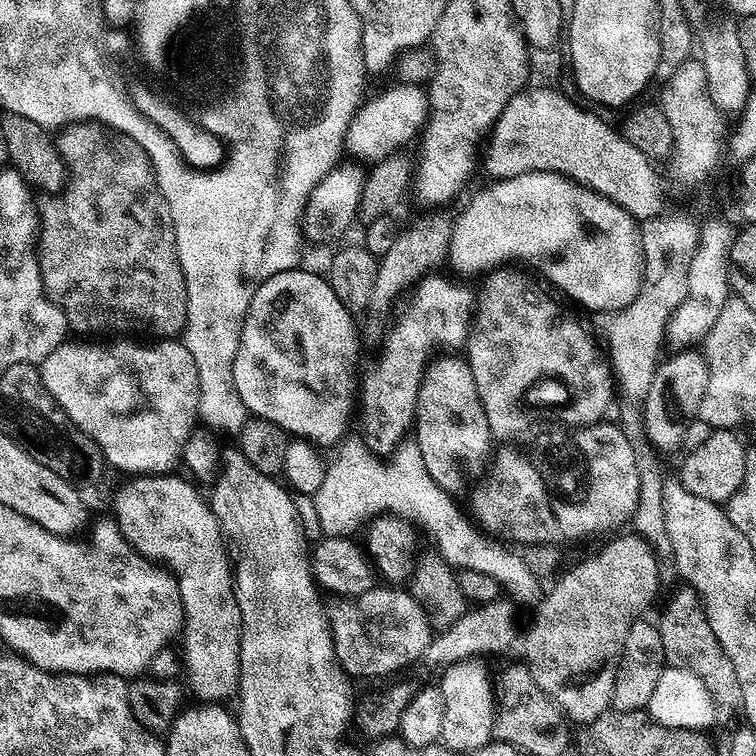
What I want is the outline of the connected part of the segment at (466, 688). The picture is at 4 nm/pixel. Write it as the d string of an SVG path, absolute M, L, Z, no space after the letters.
M473 658L454 662L443 669L438 680L442 690L442 702L446 711L442 716L442 734L440 740L453 754L470 754L482 746L493 743L496 731L497 689L494 676L488 673L483 659Z

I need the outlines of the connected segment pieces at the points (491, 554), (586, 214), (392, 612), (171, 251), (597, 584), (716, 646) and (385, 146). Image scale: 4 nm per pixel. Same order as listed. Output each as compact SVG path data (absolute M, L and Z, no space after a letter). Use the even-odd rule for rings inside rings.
M350 432L340 441L335 452L336 456L327 463L322 484L313 496L324 536L351 537L374 519L384 515L399 516L424 526L436 542L437 555L454 570L486 574L518 606L532 606L541 599L541 581L529 571L521 555L503 541L480 531L471 517L458 508L456 498L442 490L442 486L438 486L430 476L414 438L402 440L385 460L371 451L363 435Z
M557 172L518 174L505 180L493 179L491 183L461 210L460 217L455 217L447 259L450 268L452 264L453 270L464 276L479 277L494 268L516 262L512 260L537 264L557 293L565 292L582 307L603 314L621 312L638 298L638 290L644 281L640 224L636 217L622 210L622 206Z
M377 586L366 594L351 598L333 599L333 604L327 605L328 629L332 631L332 641L336 658L344 665L344 671L349 677L356 676L388 676L391 672L400 672L412 663L423 661L424 652L430 646L434 629L429 624L422 606L412 597L411 591L400 586Z
M88 119L79 123L70 123L55 137L56 149L60 152L60 163L64 165L66 183L62 190L38 204L38 255L40 257L40 277L44 293L48 300L54 302L62 310L69 329L75 332L89 332L89 337L96 338L99 332L121 332L124 338L176 338L181 335L188 317L188 299L186 298L186 278L182 274L180 255L176 252L174 238L174 222L168 209L166 198L162 198L160 188L156 185L156 175L152 169L150 158L142 146L126 135L117 132L105 124Z
M639 534L631 535L614 537L601 552L594 553L589 560L584 560L577 568L570 569L549 592L547 589L543 593L542 599L535 605L534 611L536 611L536 617L533 618L532 625L528 628L528 633L525 636L523 633L522 636L522 644L524 640L524 656L526 658L524 660L526 661L530 674L533 675L534 682L557 705L569 721L575 722L577 720L580 726L591 724L594 718L598 718L603 712L609 711L612 702L612 691L614 690L614 678L616 677L616 671L620 665L620 655L626 642L626 630L630 630L632 623L635 620L641 619L647 613L644 611L651 606L652 599L656 596L656 590L660 586L660 574L656 566L656 558L652 554L654 552L653 547L648 544L643 536Z
M687 586L680 589L668 600L664 613L658 619L660 637L662 638L662 654L667 667L678 670L690 670L690 674L698 674L710 686L721 688L724 692L735 693L737 684L735 671L726 658L718 638L714 638L714 630L710 630L710 622L704 613L700 596ZM717 684L717 685L716 685Z
M393 83L393 88L380 92L376 97L365 99L356 109L348 127L344 147L349 157L371 166L392 152L401 151L421 135L428 122L428 94L423 87L414 84ZM357 156L357 157L354 157Z

